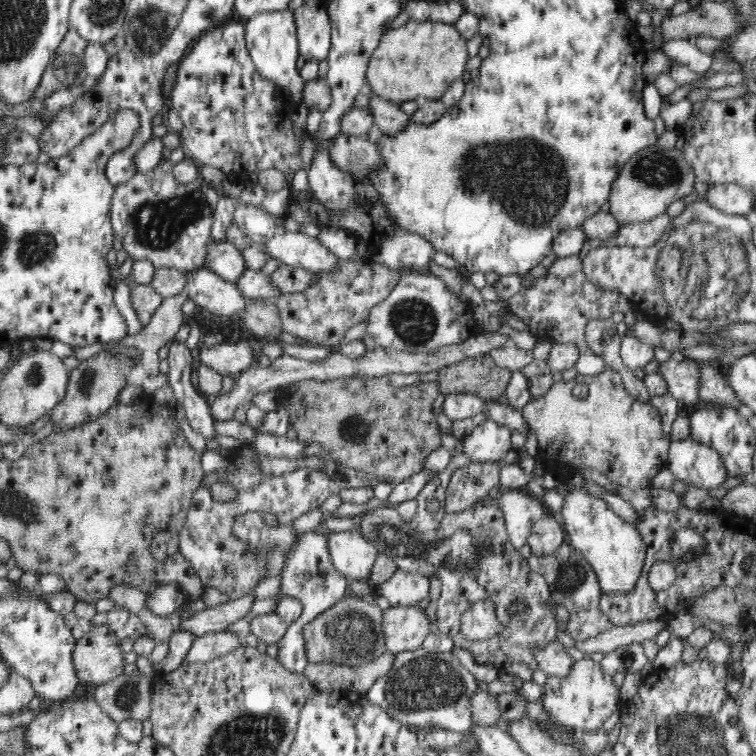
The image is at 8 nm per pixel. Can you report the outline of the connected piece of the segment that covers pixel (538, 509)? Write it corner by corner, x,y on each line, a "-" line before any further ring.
505,490
499,498
508,540
517,549
528,540
533,525
544,516
543,501
521,490

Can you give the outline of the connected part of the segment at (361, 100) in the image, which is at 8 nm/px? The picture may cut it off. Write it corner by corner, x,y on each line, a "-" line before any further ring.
360,92
355,96
352,108
340,117
339,132
348,136
359,136
375,130
371,110
367,108
369,101
367,93

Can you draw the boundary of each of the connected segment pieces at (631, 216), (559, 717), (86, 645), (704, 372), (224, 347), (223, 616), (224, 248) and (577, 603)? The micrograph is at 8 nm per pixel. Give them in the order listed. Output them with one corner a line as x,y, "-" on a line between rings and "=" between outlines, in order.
656,144
643,148
622,164
614,176
607,200
609,213
620,224
653,221
654,217
666,214
671,202
691,193
696,180
694,169
676,147
664,149
=
591,658
574,661
569,672
566,672
566,676
547,675
541,698
543,710
548,711
558,724
574,729
576,732
592,733
596,728
602,728
605,721
614,714
614,711
620,709
619,689
614,685
612,676
602,670
600,661
594,661
=
93,626
76,641
71,659
80,684
101,685
123,673
120,643
111,630
=
701,362
700,365
698,394
701,400
707,402
708,405
730,405
730,407
742,410
746,414
749,413
737,399
734,389
729,385
729,382
724,380
724,377
718,373
716,368
712,368
704,362
=
248,340
237,343
217,343
215,346
201,345
198,352
200,365
218,372
222,376
238,375
257,365
=
253,595
232,599
226,603
220,603
212,608
206,608
186,617
180,624
174,624
175,629
188,630
194,636
201,637
212,632
226,630
228,625
244,618
255,601
=
227,240
224,242
210,241
208,250
206,250
205,268
218,274
222,279
233,283
247,269
240,250
=
580,556
580,564
586,568
584,584
574,592
568,594
558,592
551,596
552,602
566,602
564,606
570,612
568,634
579,645
612,627
612,620
601,609
600,598
603,594
596,571
586,564
582,556

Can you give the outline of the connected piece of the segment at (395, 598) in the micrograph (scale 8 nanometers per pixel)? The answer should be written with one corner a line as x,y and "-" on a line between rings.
398,568
380,587
380,594
388,599
390,606
408,607
417,606
428,597
430,583
428,577
418,572

